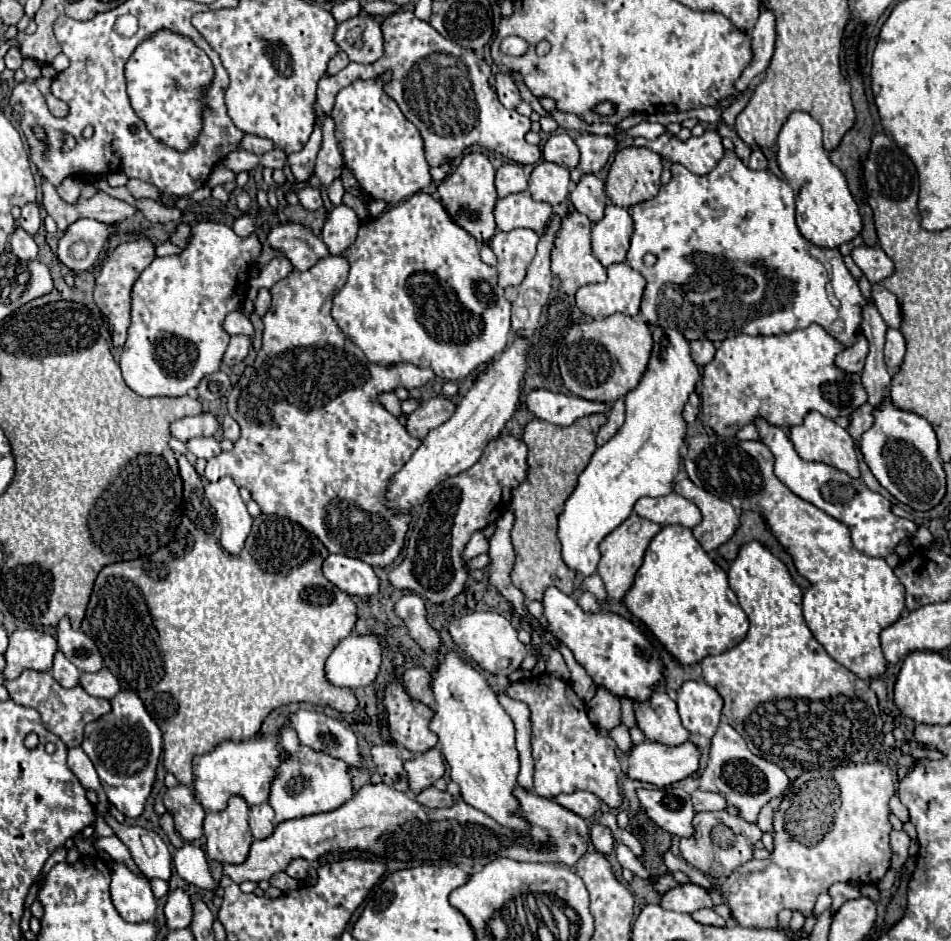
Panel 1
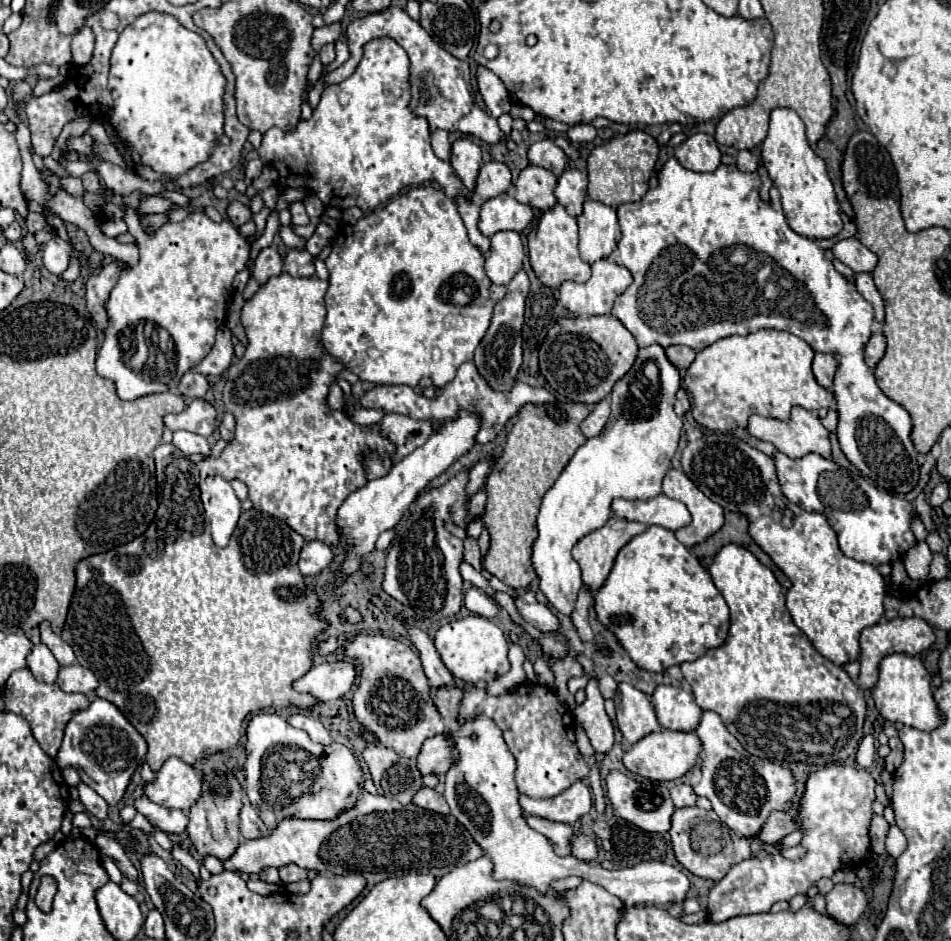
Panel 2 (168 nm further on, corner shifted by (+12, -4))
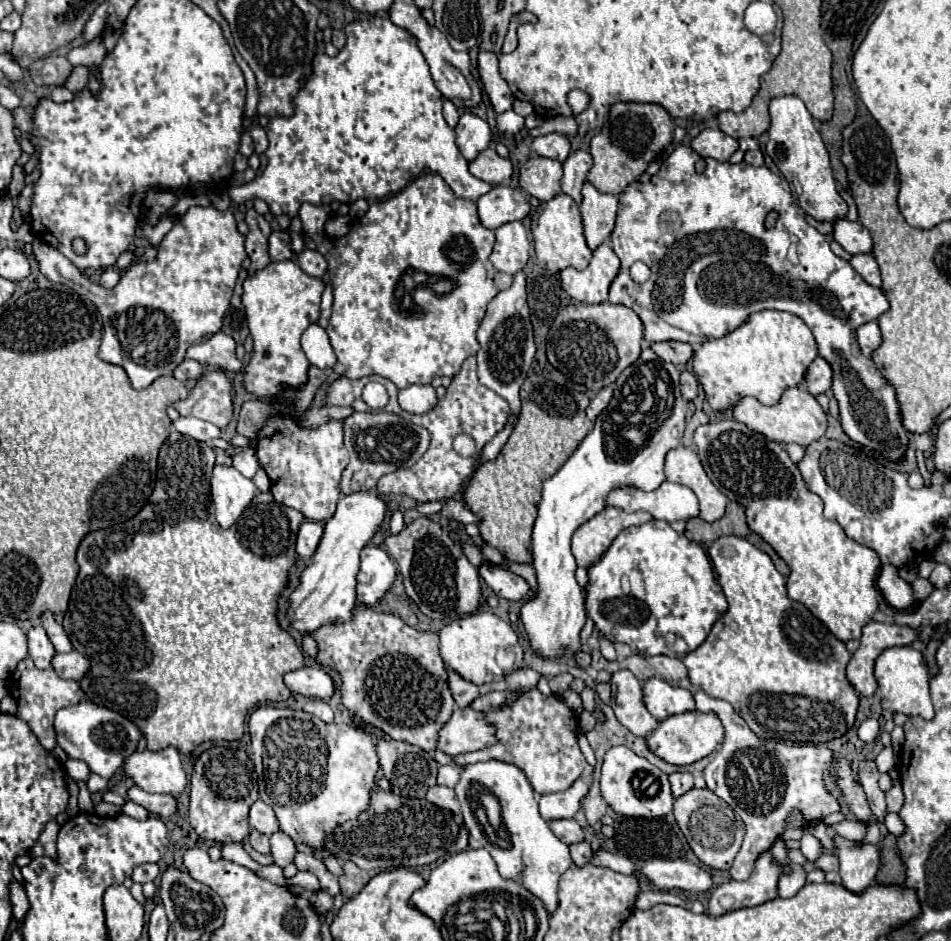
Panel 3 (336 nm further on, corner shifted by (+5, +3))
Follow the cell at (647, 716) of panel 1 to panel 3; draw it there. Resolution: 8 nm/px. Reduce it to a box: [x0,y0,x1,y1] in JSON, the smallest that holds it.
[611,669,659,737]

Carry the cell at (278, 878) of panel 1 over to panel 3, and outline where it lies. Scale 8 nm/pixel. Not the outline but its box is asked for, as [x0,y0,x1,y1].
[249,831,269,853]

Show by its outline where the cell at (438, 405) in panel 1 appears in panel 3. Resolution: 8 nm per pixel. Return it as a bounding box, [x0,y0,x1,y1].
[339,411,429,495]

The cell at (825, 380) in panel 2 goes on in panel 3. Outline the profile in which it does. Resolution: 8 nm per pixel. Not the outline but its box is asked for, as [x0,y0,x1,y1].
[803,357,831,395]

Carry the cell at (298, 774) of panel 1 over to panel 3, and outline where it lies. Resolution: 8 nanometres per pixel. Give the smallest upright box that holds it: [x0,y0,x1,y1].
[249,707,379,849]

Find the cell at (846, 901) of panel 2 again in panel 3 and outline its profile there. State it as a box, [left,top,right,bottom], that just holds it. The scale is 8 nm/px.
[833,835,879,893]

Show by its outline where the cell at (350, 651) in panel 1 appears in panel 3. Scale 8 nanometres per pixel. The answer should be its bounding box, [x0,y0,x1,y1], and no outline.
[283,667,333,699]

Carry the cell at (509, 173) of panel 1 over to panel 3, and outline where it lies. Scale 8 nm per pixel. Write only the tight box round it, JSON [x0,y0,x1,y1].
[469,145,511,185]

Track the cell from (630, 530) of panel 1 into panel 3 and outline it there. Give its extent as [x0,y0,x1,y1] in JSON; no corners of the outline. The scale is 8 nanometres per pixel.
[571,511,653,569]

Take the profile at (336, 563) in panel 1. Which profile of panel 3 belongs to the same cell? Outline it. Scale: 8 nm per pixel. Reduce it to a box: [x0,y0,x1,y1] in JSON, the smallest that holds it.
[295,521,323,557]

